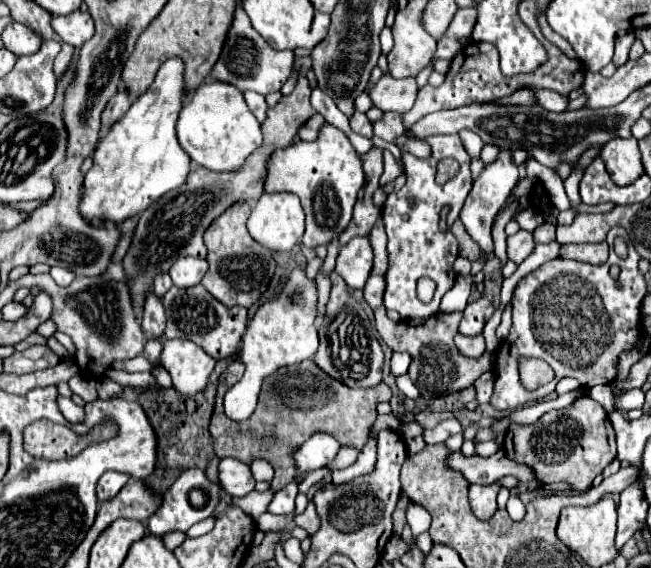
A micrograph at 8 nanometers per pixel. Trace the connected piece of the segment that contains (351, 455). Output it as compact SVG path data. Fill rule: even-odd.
M340 447L340 453L338 453L338 459L334 459L334 463L330 463L330 471L334 469L344 469L348 465L352 465L358 457L358 449L352 449L352 447Z

